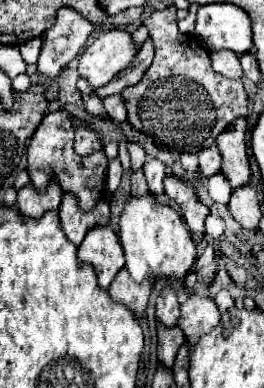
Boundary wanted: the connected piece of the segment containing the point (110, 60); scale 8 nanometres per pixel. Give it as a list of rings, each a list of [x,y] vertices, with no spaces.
[[[110,28],[96,36],[96,40],[80,56],[78,72],[88,78],[94,88],[108,84],[118,72],[128,68],[138,54],[132,34],[126,30]]]

